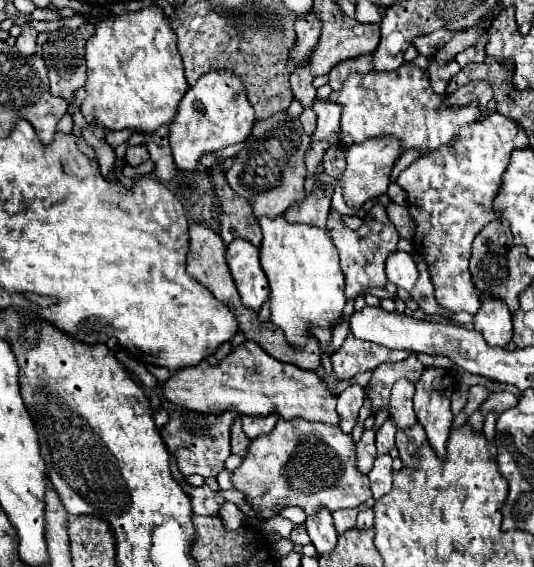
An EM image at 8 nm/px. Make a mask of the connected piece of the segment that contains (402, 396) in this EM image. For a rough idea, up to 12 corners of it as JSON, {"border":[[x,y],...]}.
{"border":[[414,384],[392,386],[390,418],[398,430],[416,424],[412,410]]}

